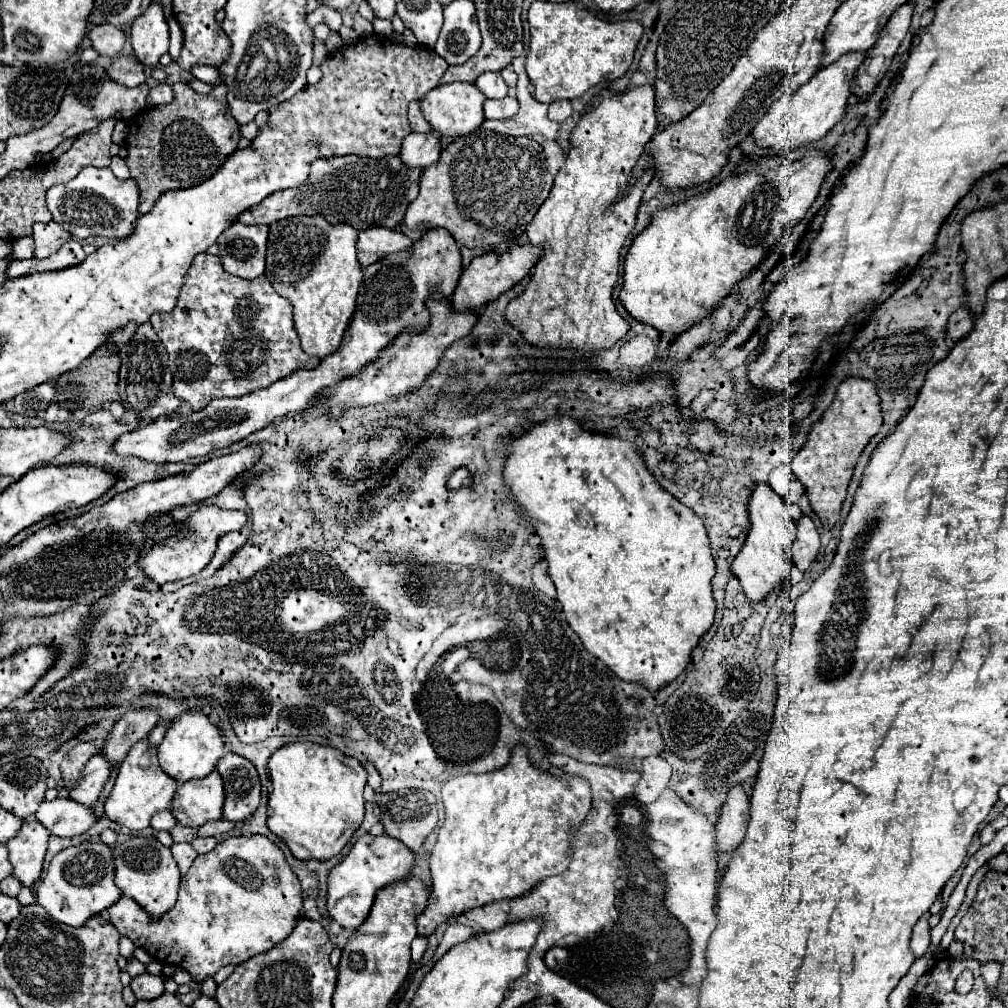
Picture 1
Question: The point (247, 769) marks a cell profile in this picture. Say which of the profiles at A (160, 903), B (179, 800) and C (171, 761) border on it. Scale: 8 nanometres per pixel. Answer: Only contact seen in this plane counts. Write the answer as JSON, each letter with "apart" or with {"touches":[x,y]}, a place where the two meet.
{"A":"apart","B":{"touches":[223,791]},"C":{"touches":[218,761]}}

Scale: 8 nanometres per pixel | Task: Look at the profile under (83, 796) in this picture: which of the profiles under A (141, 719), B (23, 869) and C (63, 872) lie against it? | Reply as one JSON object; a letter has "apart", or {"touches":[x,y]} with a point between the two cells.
{"A":{"touches":[106,761]},"B":"apart","C":"apart"}

